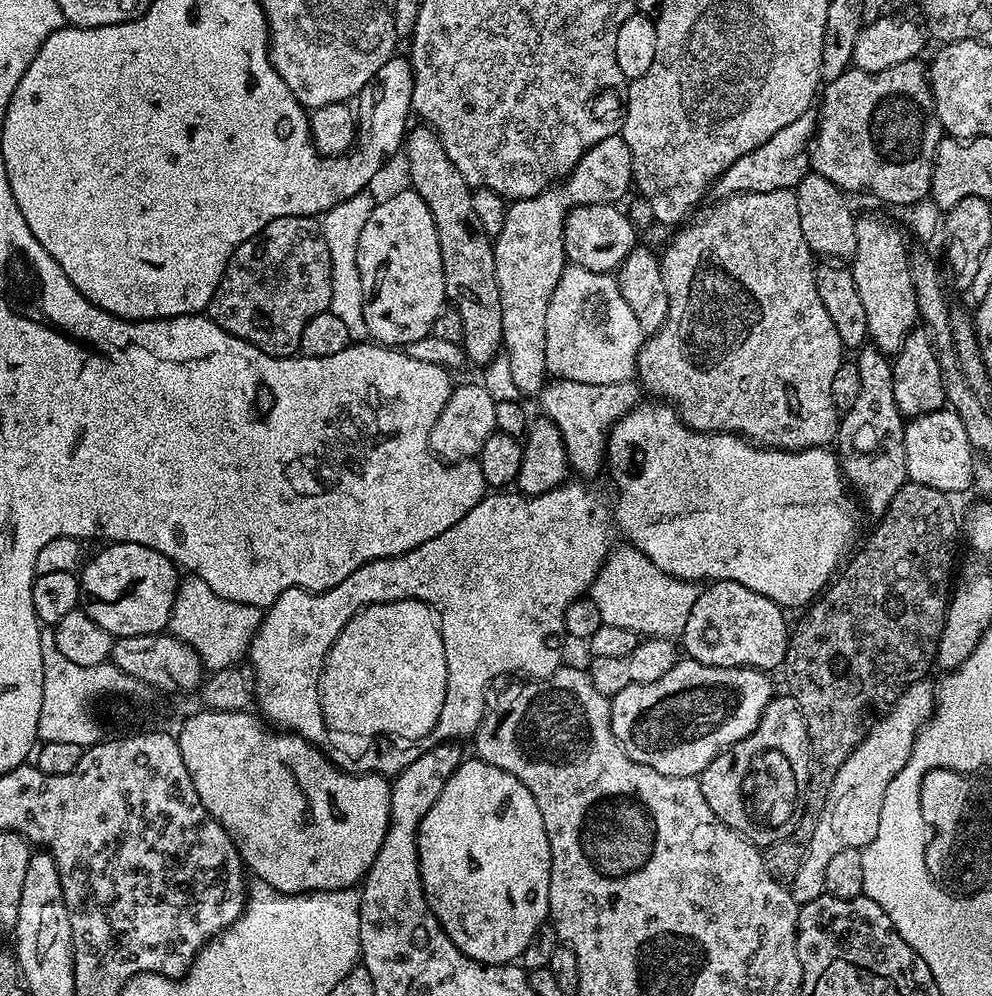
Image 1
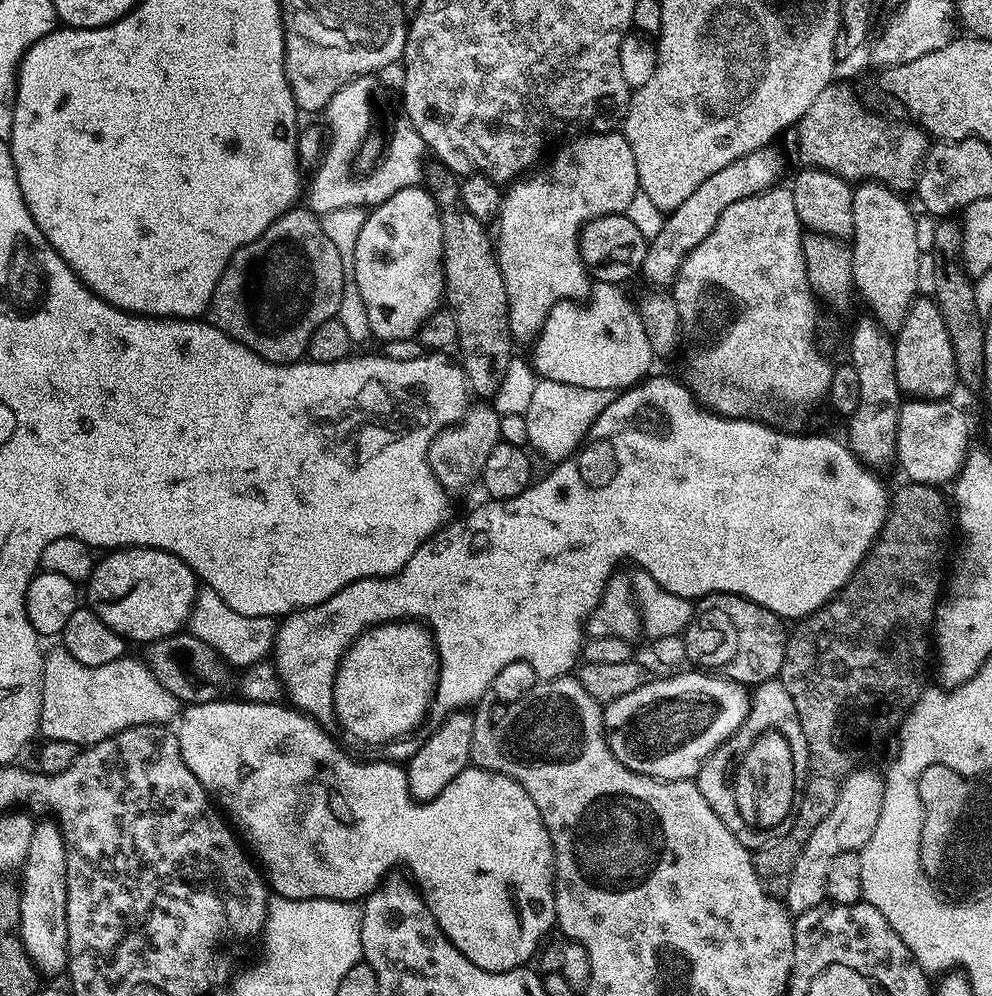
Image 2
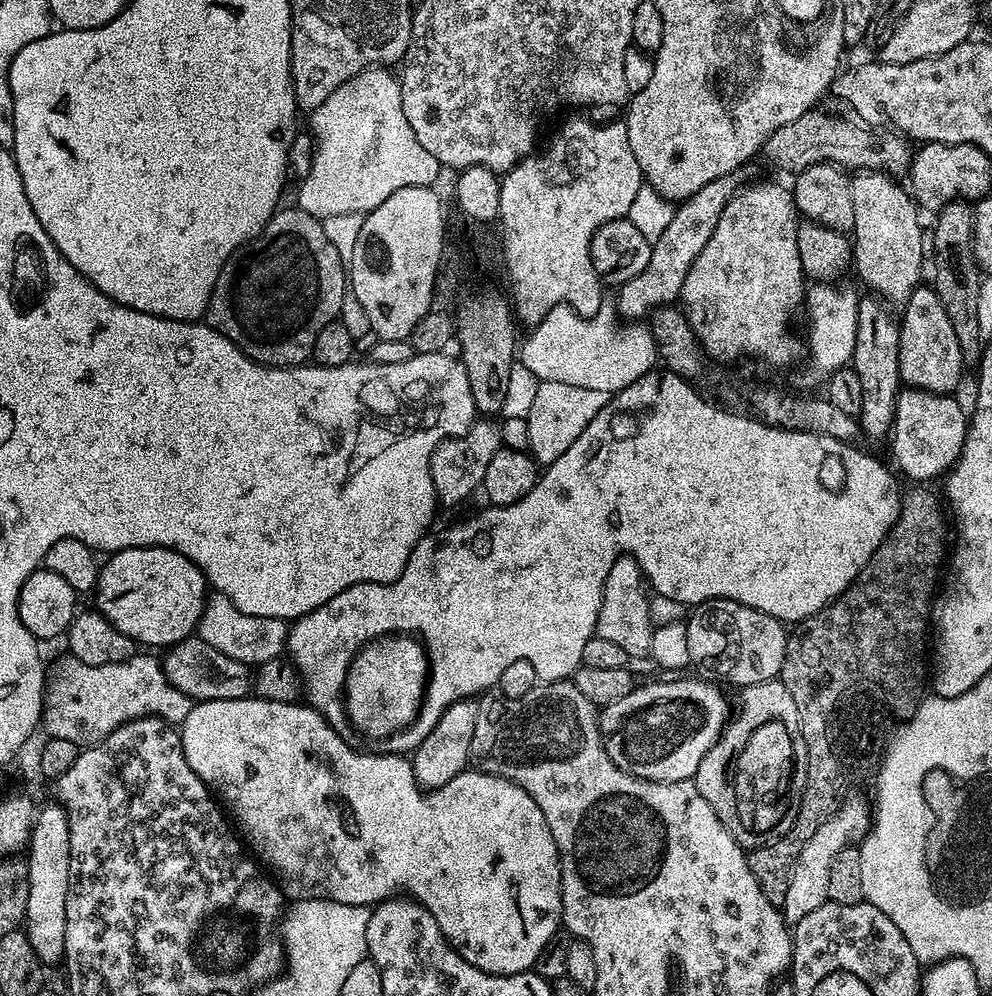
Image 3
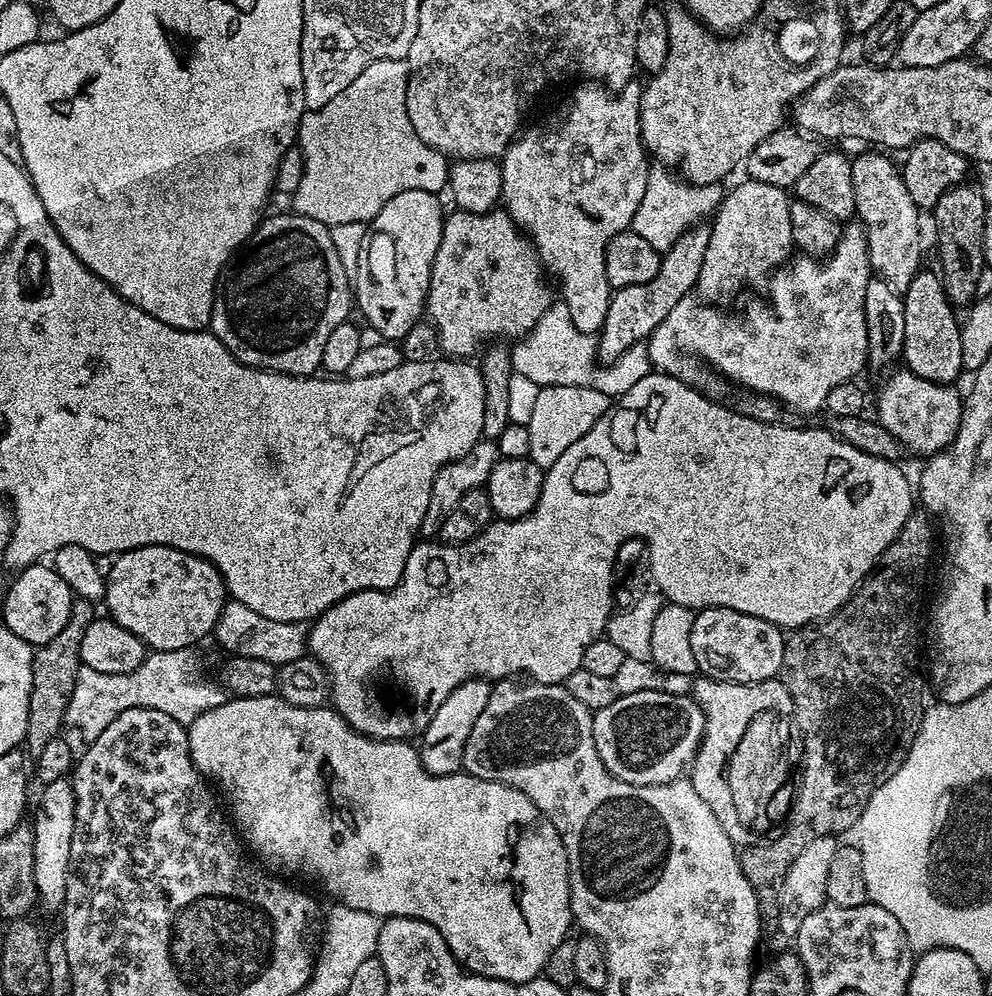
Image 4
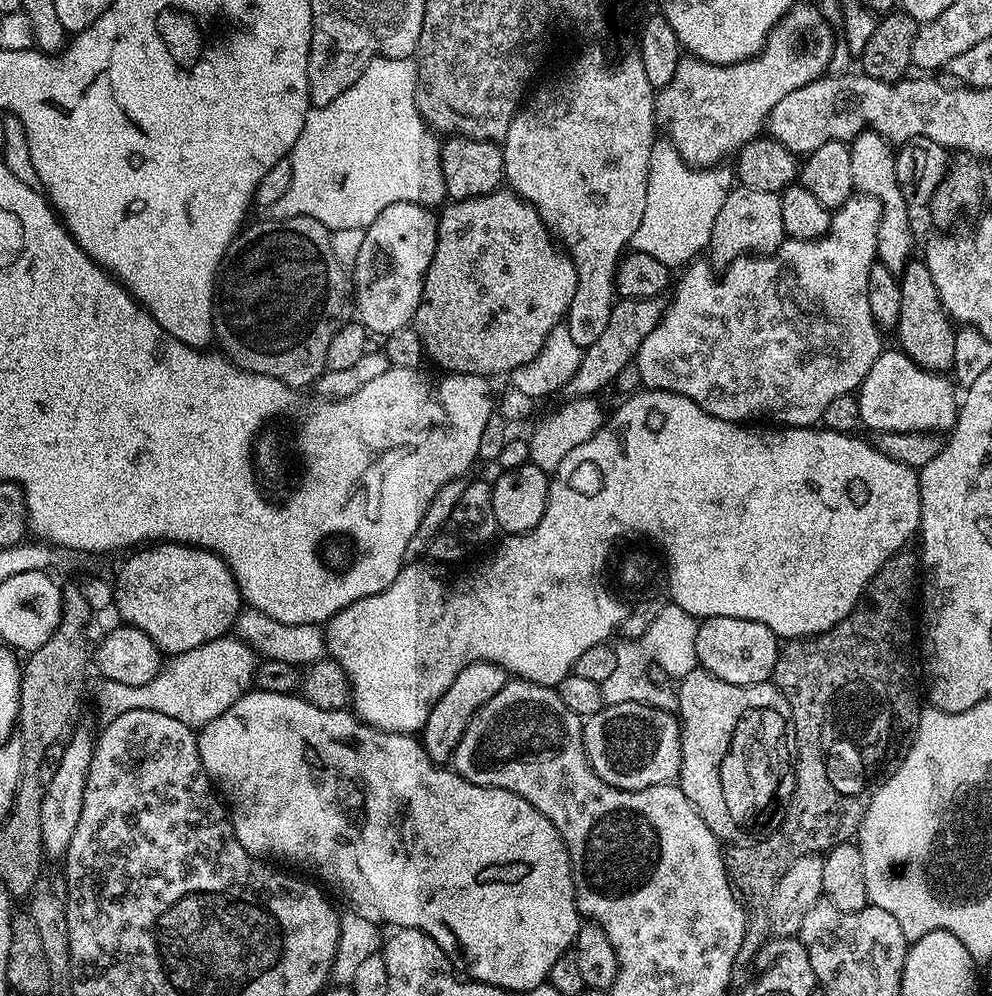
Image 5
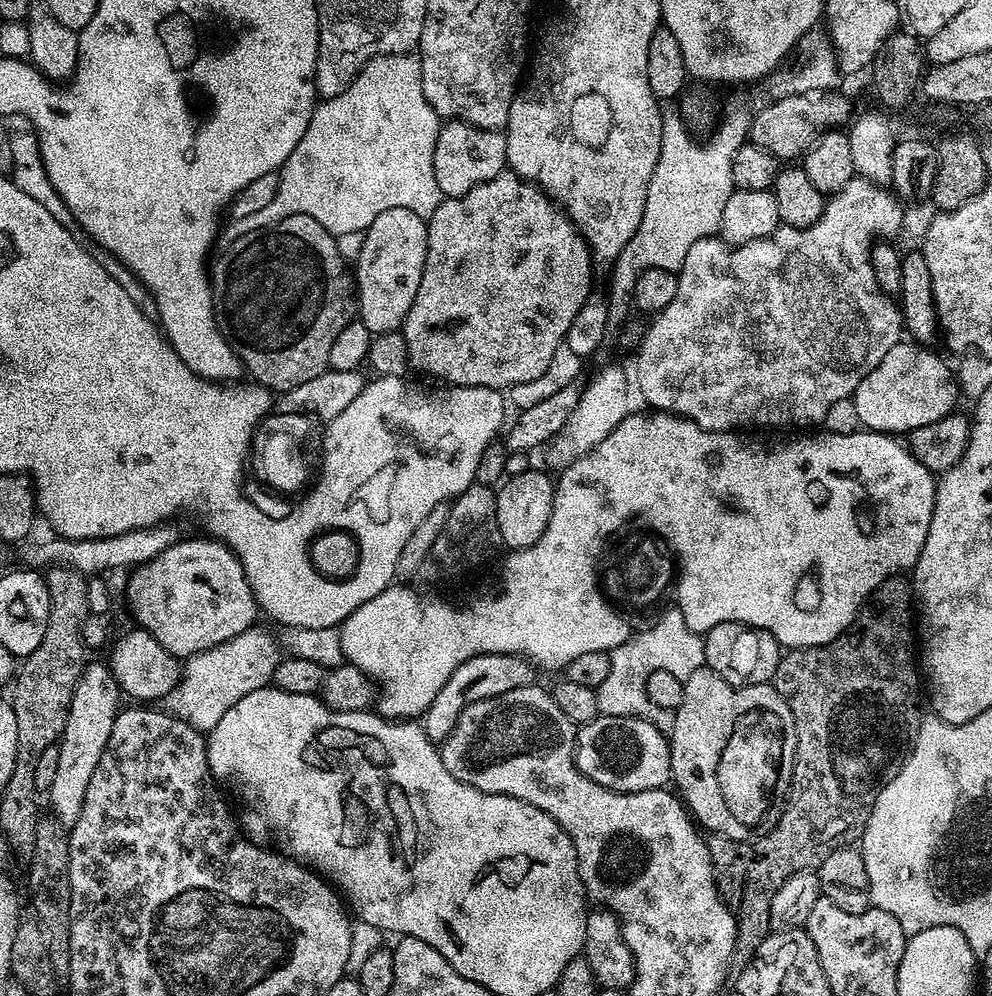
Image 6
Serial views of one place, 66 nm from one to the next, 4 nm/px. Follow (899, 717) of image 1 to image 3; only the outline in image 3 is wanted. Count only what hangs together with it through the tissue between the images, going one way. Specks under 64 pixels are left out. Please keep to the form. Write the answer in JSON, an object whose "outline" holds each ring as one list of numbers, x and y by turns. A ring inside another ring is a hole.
{"outline":[[848,794,840,801,840,808,818,830,814,830,814,838,802,846,798,858,792,863,792,873,788,875,786,898,782,905,784,923,794,926,810,914,810,910,818,910,818,906,829,903,828,886,830,883,830,862,834,862,834,854,849,847,852,835,863,837,872,826,873,817,870,815,870,804,860,796]]}

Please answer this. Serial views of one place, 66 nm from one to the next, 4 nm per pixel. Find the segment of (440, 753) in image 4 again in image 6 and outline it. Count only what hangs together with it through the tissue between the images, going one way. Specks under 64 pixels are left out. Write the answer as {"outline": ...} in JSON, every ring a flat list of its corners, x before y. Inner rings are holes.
{"outline":[[478,654,478,658,470,658,470,662,462,662,450,678,446,678,446,686,438,690,434,697,434,702,424,711,422,717,422,727,424,733,434,742,443,742,454,730,458,722,458,714,466,710,474,702,482,698,490,698,498,694,506,694,506,690,515,688,527,688,533,683,532,672,534,668,523,656,511,656,510,654]]}

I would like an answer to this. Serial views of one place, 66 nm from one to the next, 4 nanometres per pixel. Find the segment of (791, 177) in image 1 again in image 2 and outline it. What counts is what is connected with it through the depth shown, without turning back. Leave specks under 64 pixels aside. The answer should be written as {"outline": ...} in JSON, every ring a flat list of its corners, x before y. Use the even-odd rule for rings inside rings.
{"outline":[[776,146,759,148,734,162,730,166,722,166,715,174,710,174,682,206,678,206,673,212,663,217,663,224,657,236,648,240,648,249,642,269,642,276,650,280,654,286,668,286,676,279,676,271,680,269,688,252,698,246,718,226,718,218,722,218,722,210,726,206,734,206,742,198,756,196,760,192,777,187,784,176,784,156,776,149]]}

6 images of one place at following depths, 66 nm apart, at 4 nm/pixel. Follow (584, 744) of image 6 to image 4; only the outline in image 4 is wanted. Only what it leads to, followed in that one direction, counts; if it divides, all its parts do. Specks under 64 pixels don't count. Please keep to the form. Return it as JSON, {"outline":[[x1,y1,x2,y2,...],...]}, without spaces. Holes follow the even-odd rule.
{"outline":[[646,686,641,692,617,695,614,703,593,715,594,746,602,766,614,778,638,786,665,784,685,775,704,736,705,719,706,714,691,695,675,696]]}

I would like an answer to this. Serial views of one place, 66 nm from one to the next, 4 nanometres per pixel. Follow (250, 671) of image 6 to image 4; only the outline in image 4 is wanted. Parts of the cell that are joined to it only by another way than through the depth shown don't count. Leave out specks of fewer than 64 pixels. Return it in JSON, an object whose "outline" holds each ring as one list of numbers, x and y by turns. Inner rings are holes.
{"outline":[[192,648,170,650,169,652,149,651,144,657,142,666,130,674,102,674,102,670,90,670,81,667,78,678,74,682,74,694,70,694,66,714,67,727,76,728,84,742,91,742,126,710,149,708,162,710,162,714,170,714,174,722,185,726,192,724,206,710,214,710,222,706,226,692,219,683,204,676,200,660]]}

